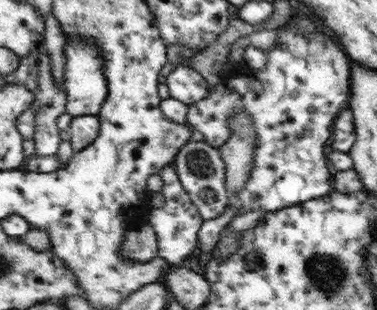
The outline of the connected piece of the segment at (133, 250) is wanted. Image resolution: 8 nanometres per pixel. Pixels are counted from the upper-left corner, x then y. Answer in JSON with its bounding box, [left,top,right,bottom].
[125,224,160,262]

